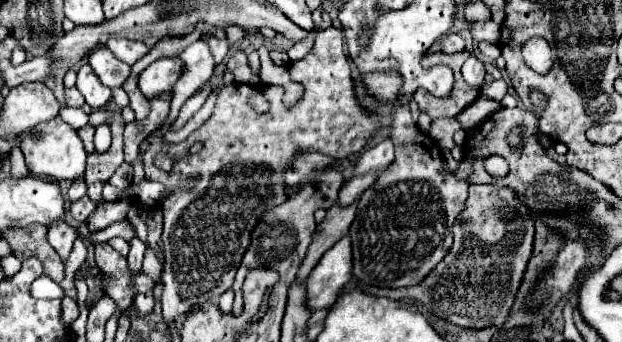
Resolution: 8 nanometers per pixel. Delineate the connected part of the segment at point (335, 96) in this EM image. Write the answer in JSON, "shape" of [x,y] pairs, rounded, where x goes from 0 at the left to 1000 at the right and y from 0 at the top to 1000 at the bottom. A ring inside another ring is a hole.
{"shape":[[[524,79],[511,91],[508,102],[508,143],[514,149],[498,149],[489,173],[466,184],[466,231],[473,243],[489,249],[489,289],[473,313],[460,319],[453,301],[457,260],[434,249],[424,260],[428,289],[434,295],[434,325],[424,336],[415,336],[402,319],[399,284],[412,272],[408,254],[399,254],[392,243],[370,243],[360,249],[350,272],[344,330],[338,348],[315,377],[299,412],[273,424],[267,418],[257,395],[244,389],[238,401],[238,436],[228,453],[235,518],[254,535],[264,535],[277,570],[270,570],[260,588],[260,623],[264,623],[264,681],[260,681],[260,734],[264,734],[264,792],[260,792],[260,909],[264,909],[264,939],[283,939],[286,927],[302,921],[315,892],[328,880],[347,880],[363,845],[373,839],[383,769],[389,763],[392,734],[402,716],[402,670],[415,652],[418,611],[421,623],[437,611],[441,599],[450,599],[460,588],[460,541],[457,541],[457,500],[460,482],[473,465],[476,447],[492,447],[492,442],[514,442],[527,447],[534,465],[553,465],[559,453],[579,447],[588,424],[588,412],[608,383],[608,342],[588,330],[572,284],[569,284],[569,249],[563,225],[563,190],[553,161],[553,108],[550,91],[540,79]],[[312,418],[325,418],[328,430],[315,453],[302,453],[302,430]],[[251,447],[273,447],[293,459],[283,471],[280,494],[273,506],[257,500],[248,488],[248,453]],[[315,512],[315,541],[309,558],[293,558],[293,529],[302,518]]]}

